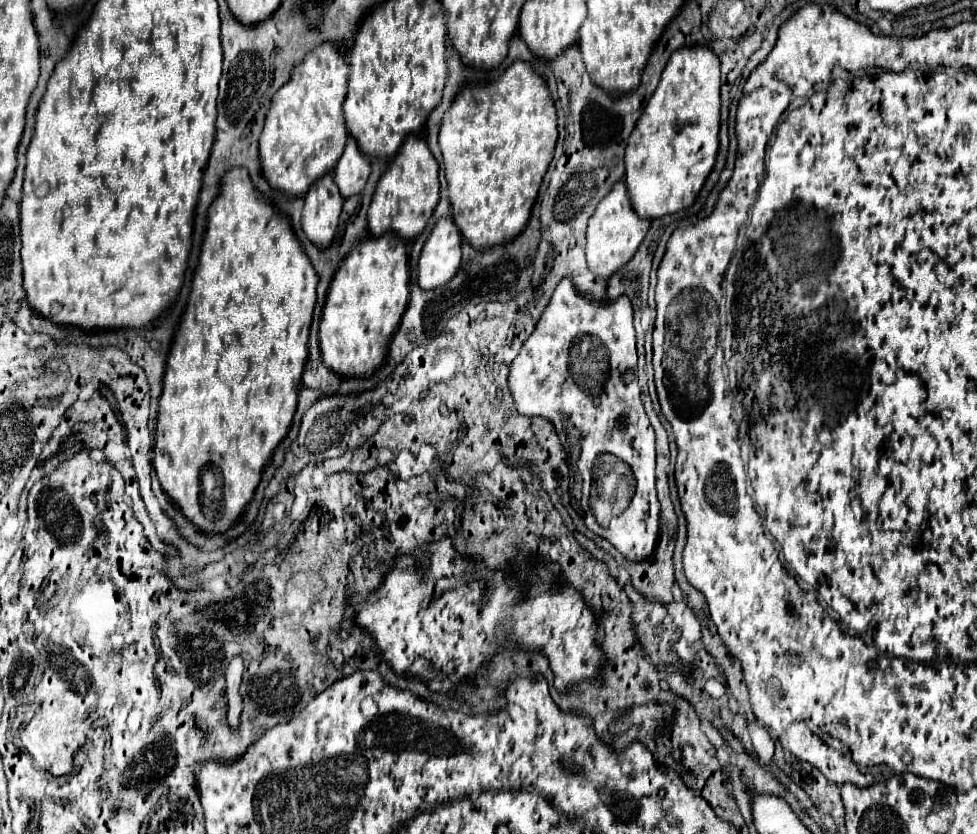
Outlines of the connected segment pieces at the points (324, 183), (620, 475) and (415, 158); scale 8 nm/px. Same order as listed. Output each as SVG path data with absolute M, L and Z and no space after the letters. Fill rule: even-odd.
M329 174L321 178L321 182L317 182L317 186L313 186L313 190L305 196L301 226L317 248L325 250L335 240L341 208L343 198Z
M569 278L561 280L555 288L549 306L545 308L541 320L537 322L535 332L525 340L521 352L511 364L509 386L517 402L517 410L525 416L541 416L549 420L555 426L559 440L567 448L567 460L571 468L573 464L577 466L577 472L581 474L581 498L589 502L595 514L595 518L593 514L583 516L585 526L595 534L607 538L625 558L649 556L655 550L659 538L661 504L657 500L655 490L655 432L645 414L641 402L641 390L637 384L637 350L635 350L631 300L627 296L619 296L615 302L607 304L589 302L575 290ZM597 514L609 514L613 522L609 518L609 522L599 524Z
M409 138L409 142L405 142L405 146L401 146L401 150L397 152L397 158L393 158L393 162L389 164L387 172L381 176L375 194L373 194L373 202L369 206L369 232L373 236L383 236L385 232L395 232L401 234L401 238L405 240L413 240L417 238L437 202L439 202L439 166L437 160L433 158L429 146L425 146L425 140L421 138Z

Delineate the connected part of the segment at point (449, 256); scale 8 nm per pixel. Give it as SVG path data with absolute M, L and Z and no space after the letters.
M439 220L427 238L421 258L417 284L421 290L445 286L461 266L461 232L453 220Z

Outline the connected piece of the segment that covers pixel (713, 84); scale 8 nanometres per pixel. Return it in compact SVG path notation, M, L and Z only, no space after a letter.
M693 46L681 48L671 54L661 82L651 96L645 112L637 120L629 144L625 148L625 184L633 210L639 218L663 218L695 204L707 176L711 174L719 152L719 124L721 124L721 100L719 100L721 76L719 62L711 48Z

